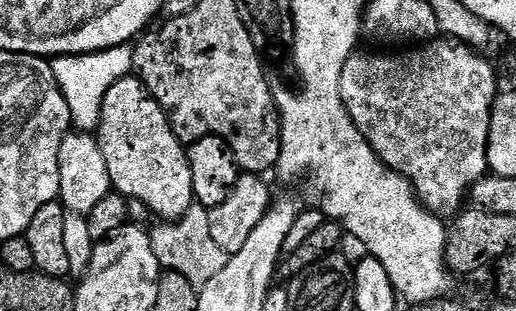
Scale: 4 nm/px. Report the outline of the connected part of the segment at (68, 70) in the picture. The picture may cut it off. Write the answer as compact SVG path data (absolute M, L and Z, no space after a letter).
M123 45L109 47L103 51L93 51L87 55L59 55L53 60L54 76L64 93L64 101L68 101L71 124L79 132L90 133L102 120L104 97L108 97L108 89L116 85L116 81L127 78L134 70L133 46Z

